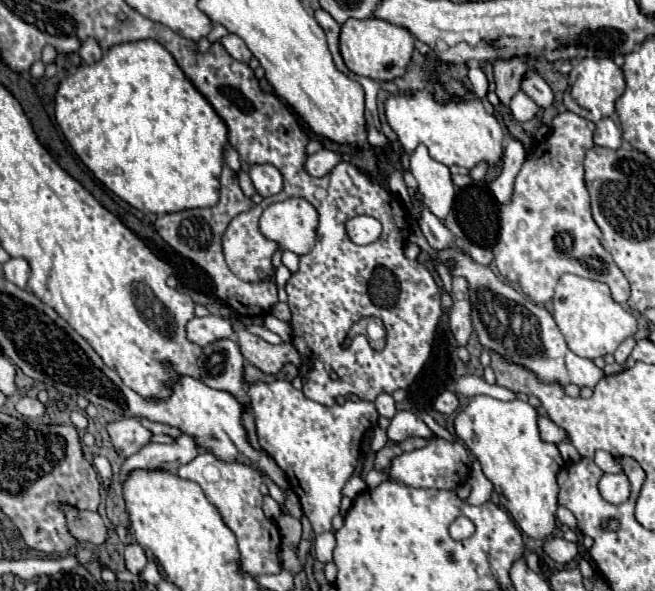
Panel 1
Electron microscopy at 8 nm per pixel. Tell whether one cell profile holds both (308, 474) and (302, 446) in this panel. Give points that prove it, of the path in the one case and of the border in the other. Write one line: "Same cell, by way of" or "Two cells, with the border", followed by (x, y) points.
Same cell, by way of (308, 463)

